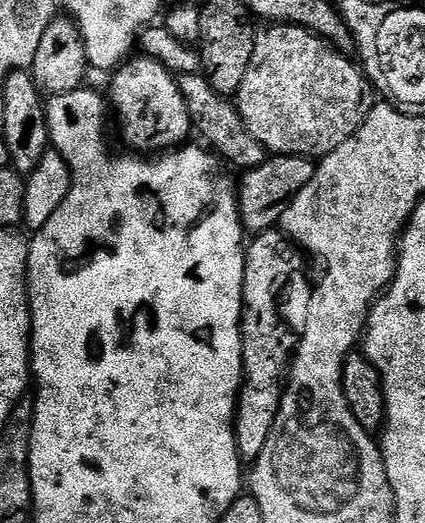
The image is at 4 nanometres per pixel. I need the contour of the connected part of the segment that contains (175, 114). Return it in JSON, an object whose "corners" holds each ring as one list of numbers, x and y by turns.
{"corners":[[134,55,118,66,113,77,108,101,113,116,114,113,118,116,123,139,134,148,131,150,174,151,187,140,185,137,192,133,190,112,175,74,164,63,145,55]]}

